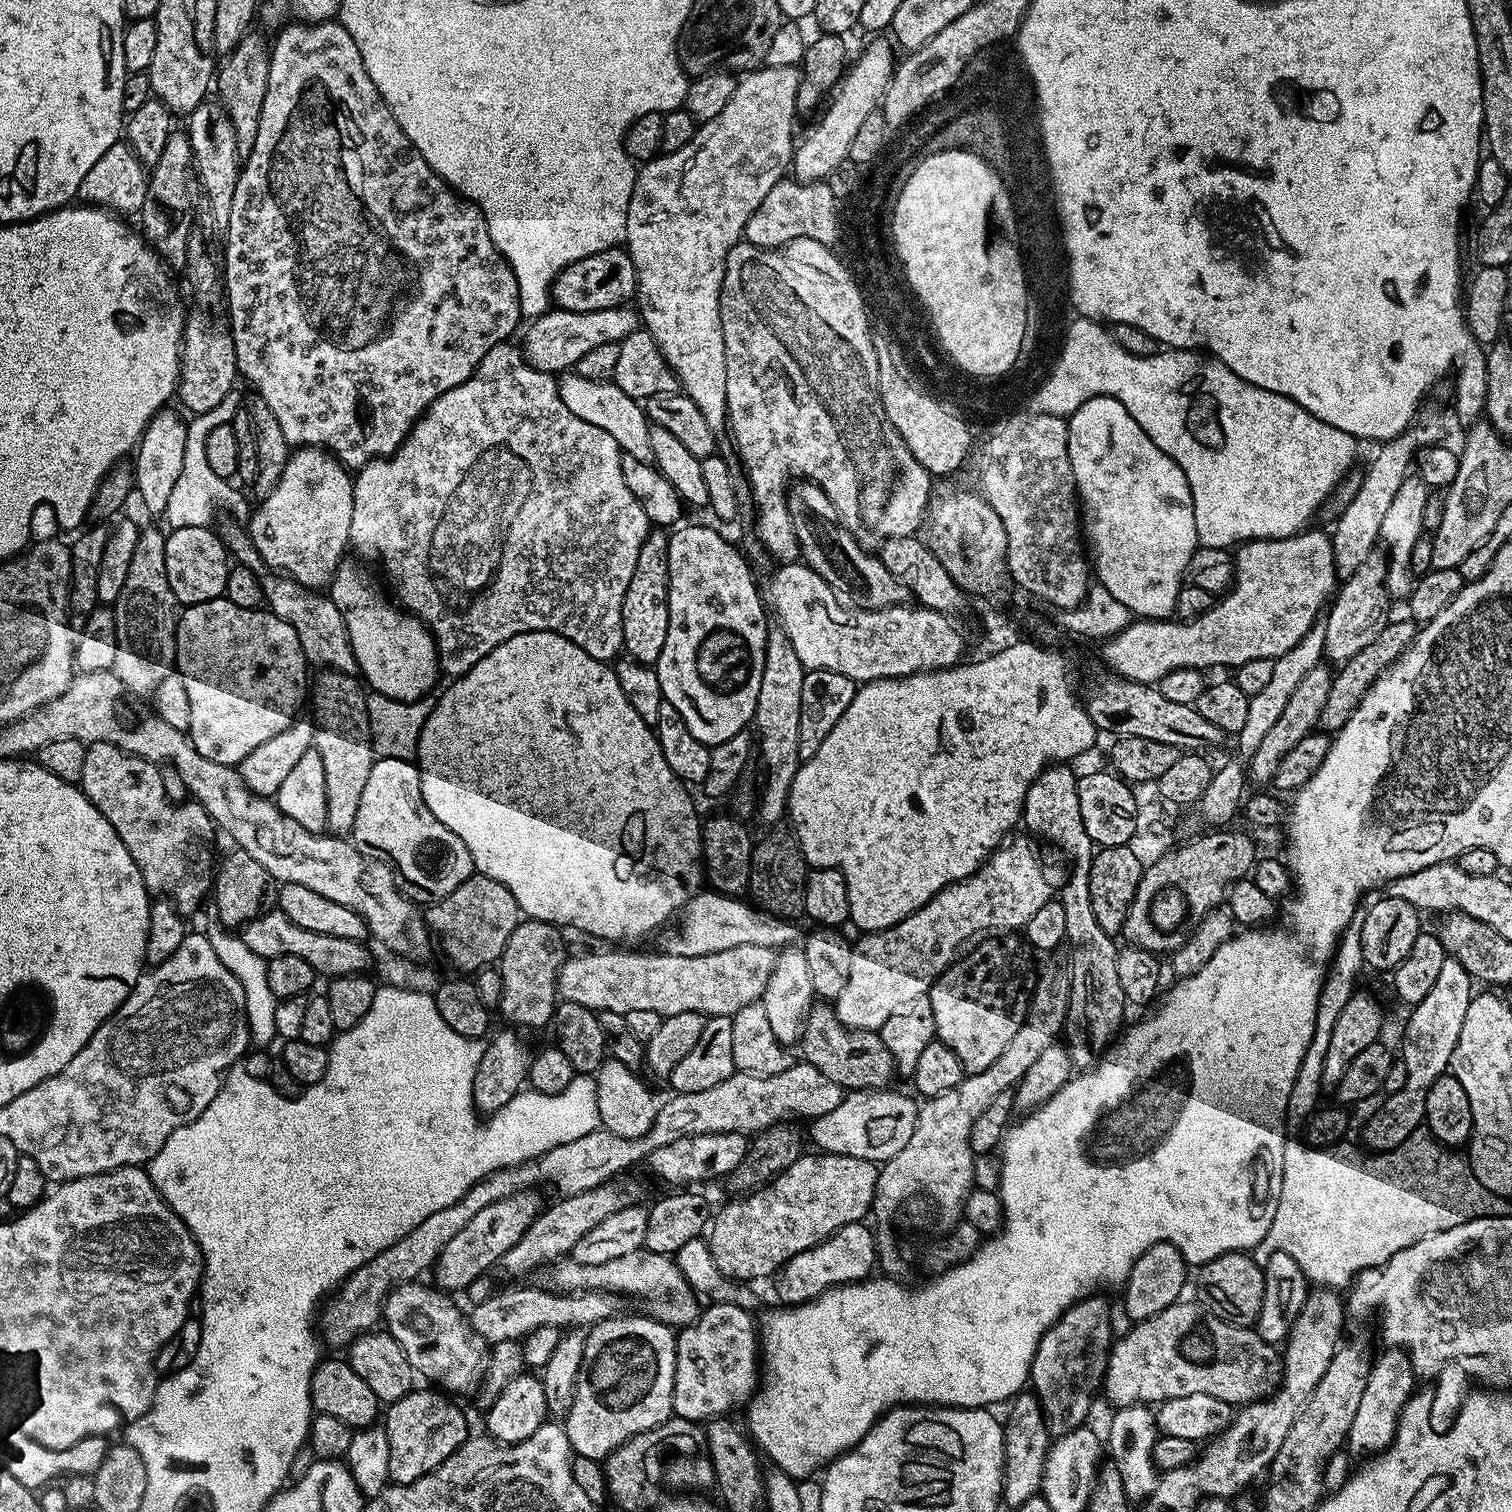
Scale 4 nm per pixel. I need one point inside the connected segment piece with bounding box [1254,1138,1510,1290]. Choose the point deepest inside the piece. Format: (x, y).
(1335, 1223)

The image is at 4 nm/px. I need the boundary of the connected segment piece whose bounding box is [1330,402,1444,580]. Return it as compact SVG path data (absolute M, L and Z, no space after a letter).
M1431 402L1421 405L1416 419L1408 430L1392 440L1385 441L1368 470L1362 474L1363 482L1358 493L1351 500L1349 506L1339 513L1335 521L1336 530L1331 531L1332 549L1334 550L1335 570L1339 579L1348 579L1354 571L1362 566L1366 559L1375 555L1387 509L1391 500L1398 494L1402 482L1407 479L1406 468L1413 463L1415 453L1425 447L1433 447L1444 436L1444 420L1439 408Z

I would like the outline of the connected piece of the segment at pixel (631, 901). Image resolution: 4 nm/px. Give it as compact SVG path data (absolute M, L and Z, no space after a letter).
M523 632L522 634L514 634L514 638L502 642L502 646L494 646L494 650L490 650L490 654L486 654L486 658L482 658L482 662L475 664L466 675L455 677L449 684L452 685L441 694L440 701L435 701L432 713L426 718L426 722L422 726L420 741L416 747L415 759L418 761L420 769L422 798L426 802L426 806L430 806L430 814L434 814L434 818L438 818L438 822L442 822L442 826L454 830L454 834L458 834L458 838L462 838L462 842L466 842L466 850L470 850L473 869L479 875L494 878L494 882L502 882L502 886L506 886L506 890L510 890L510 894L514 894L514 902L518 902L521 913L527 919L550 922L564 930L577 928L578 931L585 932L588 936L609 940L612 943L609 945L612 946L636 946L639 945L636 944L639 940L646 939L648 935L651 937L653 934L659 933L688 903L689 896L701 891L702 816L696 813L696 804L692 801L691 794L688 793L691 791L683 780L676 777L674 770L670 770L670 765L666 762L666 754L662 754L662 746L658 742L653 725L642 722L638 710L634 710L634 706L630 706L630 698L626 698L626 694L622 694L622 686L618 686L615 667L609 666L603 660L590 658L590 654L586 654L586 650L582 650L574 642L553 632Z

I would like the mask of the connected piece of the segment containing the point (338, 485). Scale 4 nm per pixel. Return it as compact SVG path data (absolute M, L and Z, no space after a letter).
M300 446L289 455L286 470L282 470L282 478L278 478L278 486L259 501L260 505L255 505L246 524L253 546L269 569L313 590L324 590L331 585L336 567L345 559L344 551L350 548L350 518L354 518L353 479L353 473L326 448Z

